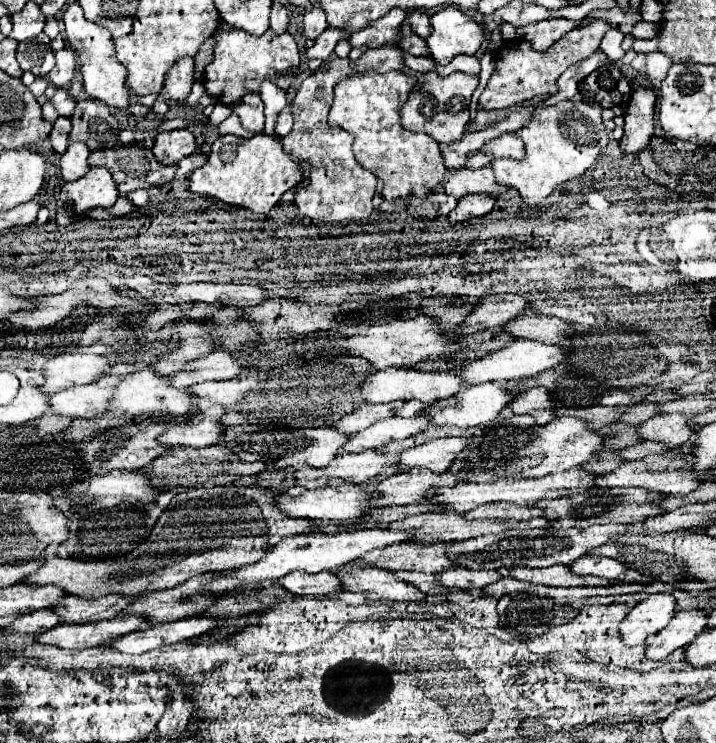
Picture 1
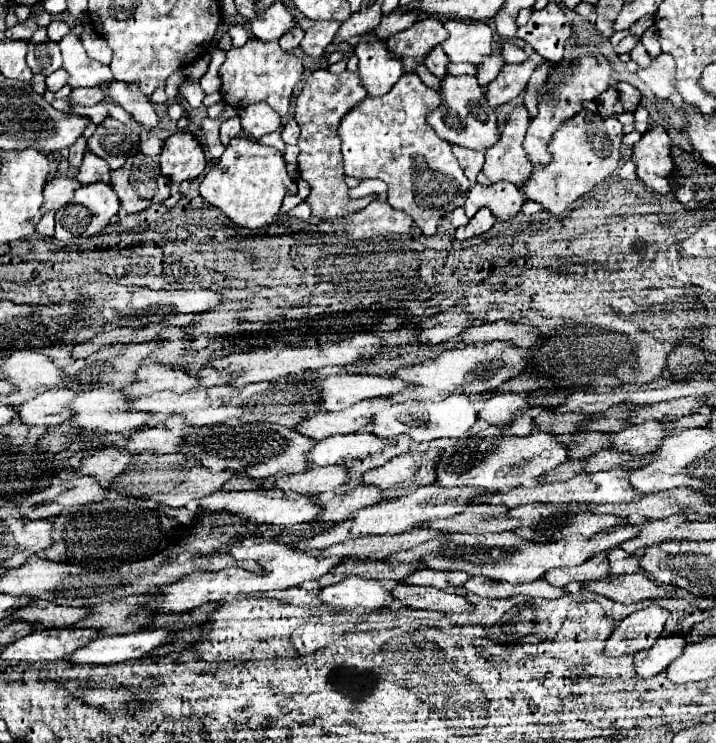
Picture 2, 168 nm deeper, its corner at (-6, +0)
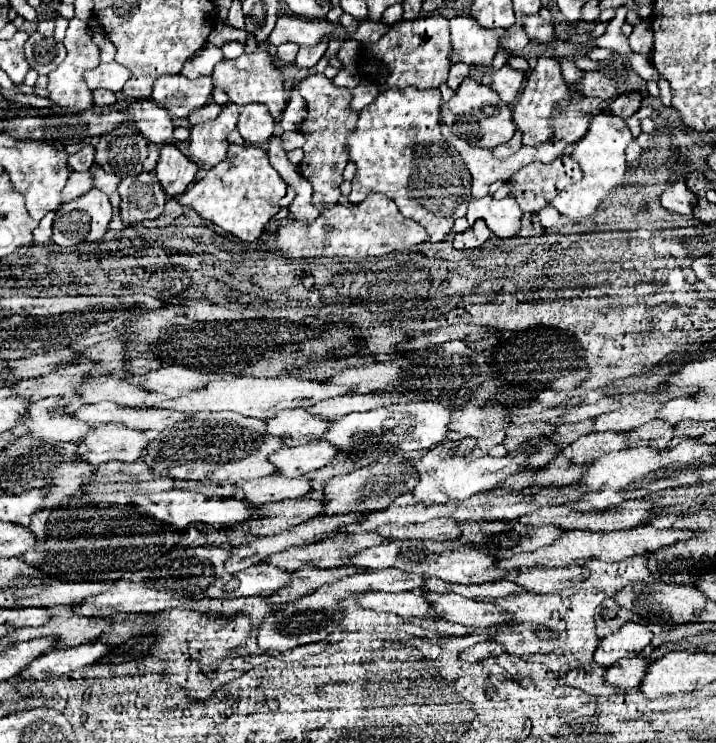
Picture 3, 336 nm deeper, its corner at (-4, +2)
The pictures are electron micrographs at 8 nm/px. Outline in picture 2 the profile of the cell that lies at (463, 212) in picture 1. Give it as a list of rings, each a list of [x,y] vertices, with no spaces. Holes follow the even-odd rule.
[[[480,208],[480,212],[476,212],[476,216],[472,216],[466,226],[456,228],[456,238],[466,240],[466,238],[472,238],[472,236],[478,236],[478,234],[490,230],[494,222],[496,222],[496,218],[486,208],[484,210]]]

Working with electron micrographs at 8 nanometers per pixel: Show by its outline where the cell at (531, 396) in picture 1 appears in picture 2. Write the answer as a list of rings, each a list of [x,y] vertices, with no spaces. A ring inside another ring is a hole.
[[[504,392],[504,394],[494,394],[486,402],[482,402],[478,416],[488,424],[510,424],[512,426],[510,434],[524,436],[530,434],[534,428],[532,416],[528,412],[530,412],[528,400],[522,394]]]

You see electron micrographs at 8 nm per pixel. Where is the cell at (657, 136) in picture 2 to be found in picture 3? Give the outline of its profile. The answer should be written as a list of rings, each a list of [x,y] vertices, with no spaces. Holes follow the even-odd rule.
[[[676,174],[672,178],[672,184],[662,194],[662,206],[674,214],[692,214],[692,208],[696,206],[698,198],[686,188],[686,182]]]

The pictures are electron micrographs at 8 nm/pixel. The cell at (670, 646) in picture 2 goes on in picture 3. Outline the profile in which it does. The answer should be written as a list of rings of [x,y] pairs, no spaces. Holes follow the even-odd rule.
[[[636,656],[632,658],[622,658],[614,666],[610,666],[604,674],[604,682],[608,686],[616,688],[638,688],[642,682],[642,676],[646,674],[646,660],[640,660]]]

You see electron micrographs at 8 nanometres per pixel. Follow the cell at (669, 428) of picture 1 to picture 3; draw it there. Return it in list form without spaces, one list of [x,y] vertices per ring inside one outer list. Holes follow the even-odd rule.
[[[590,432],[570,444],[570,464],[588,464],[590,460],[628,448],[624,432]]]

